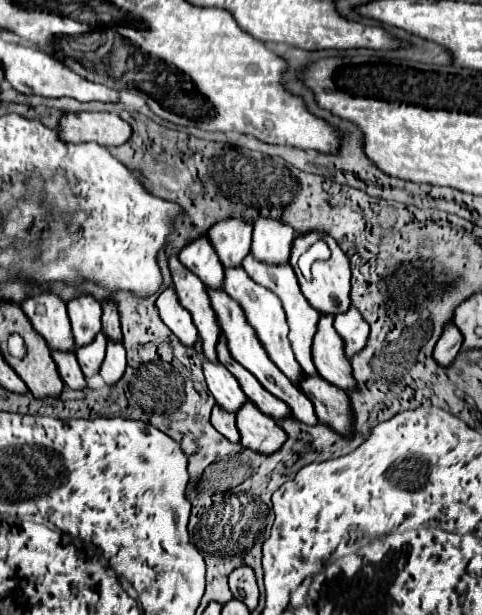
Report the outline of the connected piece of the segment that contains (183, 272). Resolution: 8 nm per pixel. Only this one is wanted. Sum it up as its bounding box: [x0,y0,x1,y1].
[170,256,222,362]

